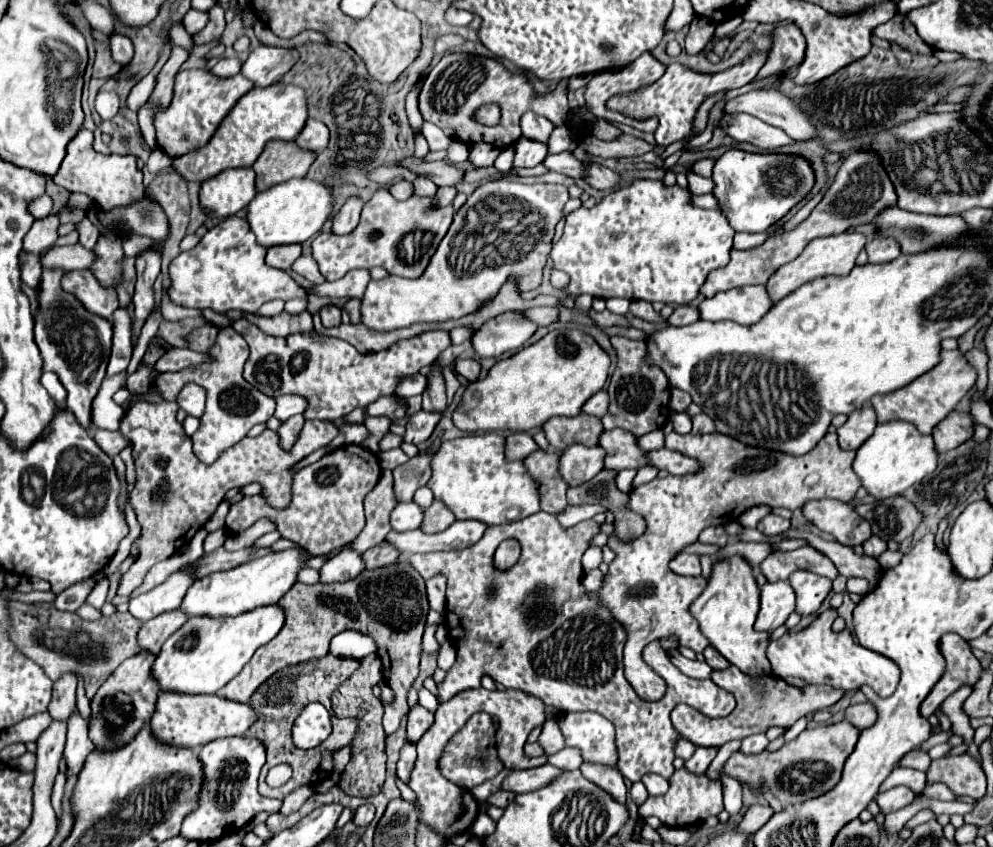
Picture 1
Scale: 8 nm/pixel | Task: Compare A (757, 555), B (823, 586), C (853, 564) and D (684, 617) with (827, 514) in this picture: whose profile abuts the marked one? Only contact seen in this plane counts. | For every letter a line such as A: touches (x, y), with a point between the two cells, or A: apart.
A: apart
B: apart
C: touches (842, 544)
D: touches (828, 498)

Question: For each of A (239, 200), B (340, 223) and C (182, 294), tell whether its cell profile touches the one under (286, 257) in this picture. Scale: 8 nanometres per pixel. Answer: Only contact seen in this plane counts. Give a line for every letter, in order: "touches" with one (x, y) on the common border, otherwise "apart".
A: apart
B: apart
C: touches (270, 265)

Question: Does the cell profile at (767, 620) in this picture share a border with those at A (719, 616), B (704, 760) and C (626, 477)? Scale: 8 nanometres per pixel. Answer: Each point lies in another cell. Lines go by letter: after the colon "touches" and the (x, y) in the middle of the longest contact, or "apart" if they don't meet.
A: touches (757, 615)
B: apart
C: apart

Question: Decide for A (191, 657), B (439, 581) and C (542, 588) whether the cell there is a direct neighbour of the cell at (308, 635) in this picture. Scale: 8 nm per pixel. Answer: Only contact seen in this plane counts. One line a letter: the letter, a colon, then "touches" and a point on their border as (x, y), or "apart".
A: touches (258, 647)
B: touches (426, 596)
C: touches (415, 569)

